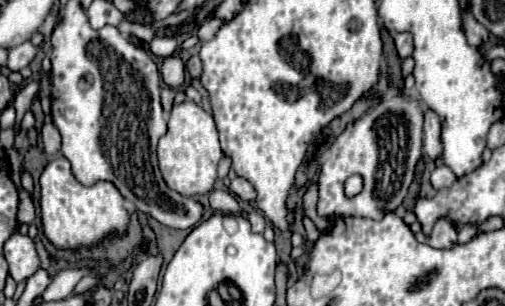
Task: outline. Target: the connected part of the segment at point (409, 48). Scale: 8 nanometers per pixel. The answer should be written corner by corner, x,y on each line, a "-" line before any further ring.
397,33
393,39
395,39
395,49
397,49
399,59
413,55
413,35
411,33

